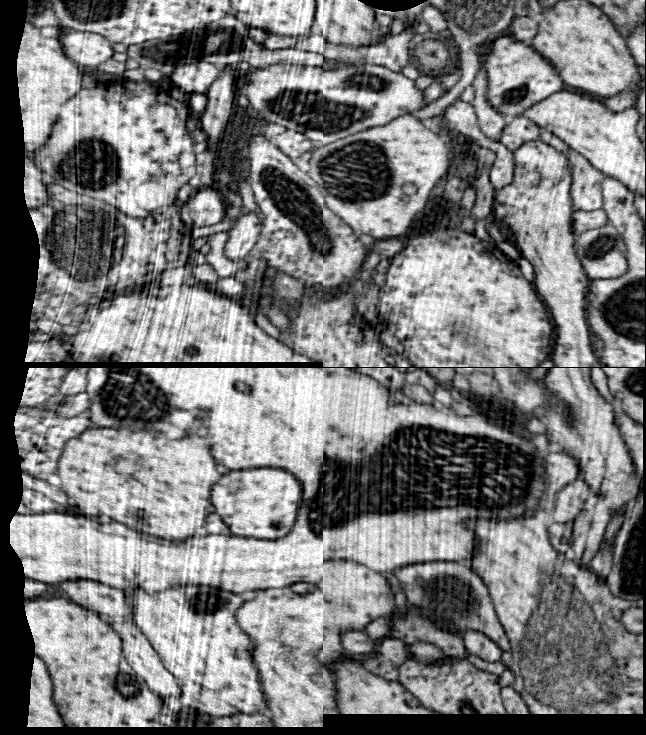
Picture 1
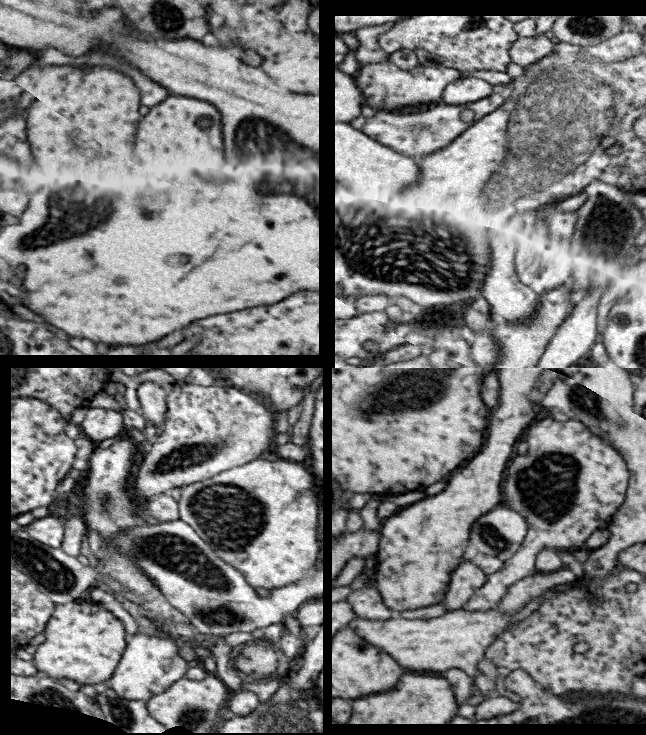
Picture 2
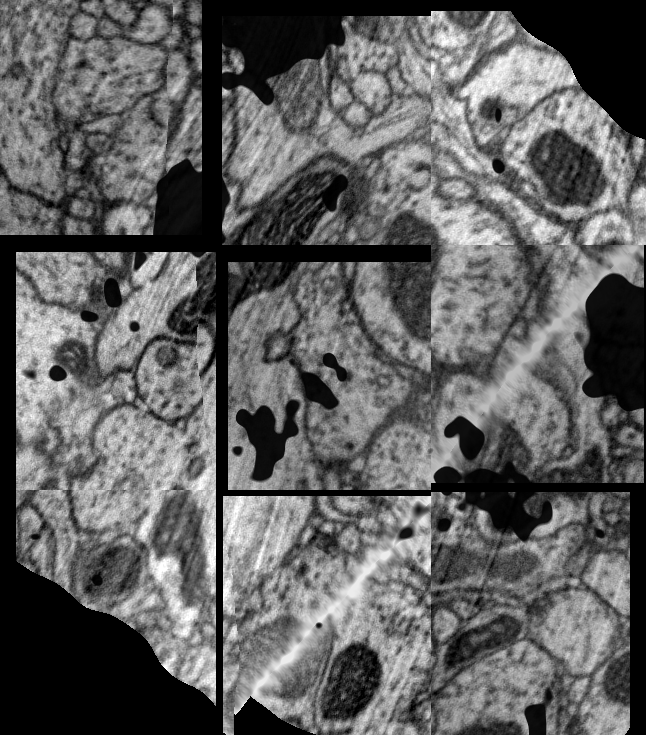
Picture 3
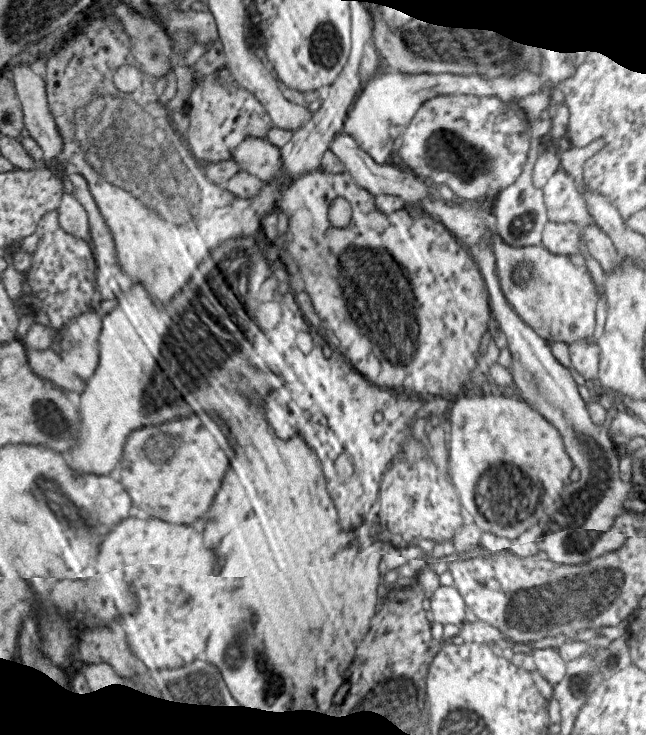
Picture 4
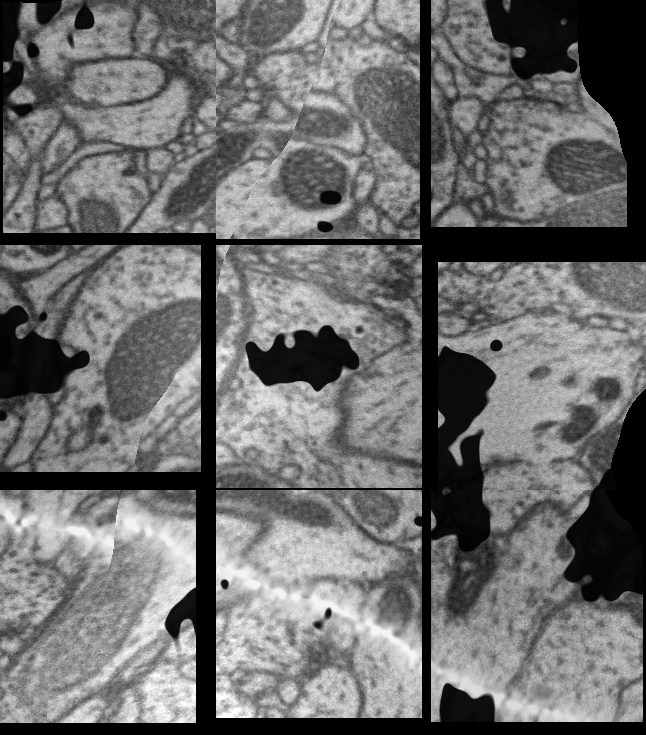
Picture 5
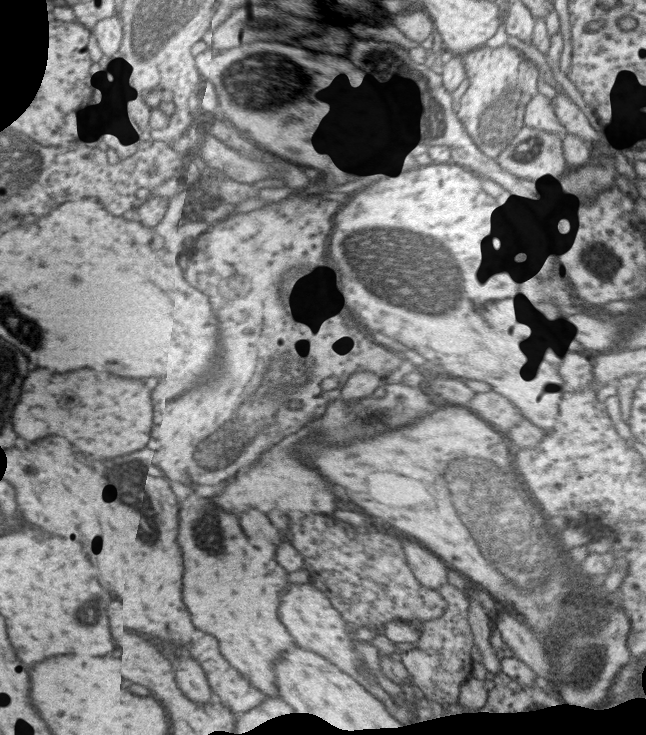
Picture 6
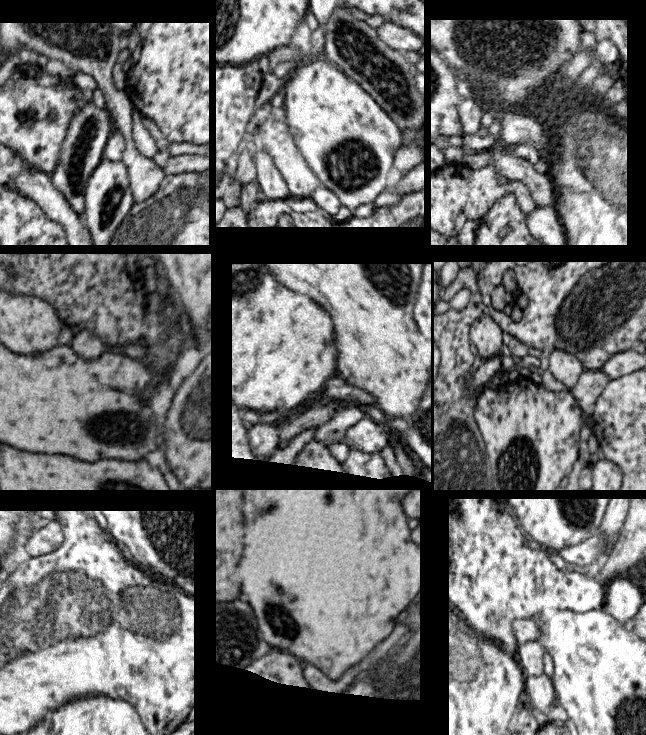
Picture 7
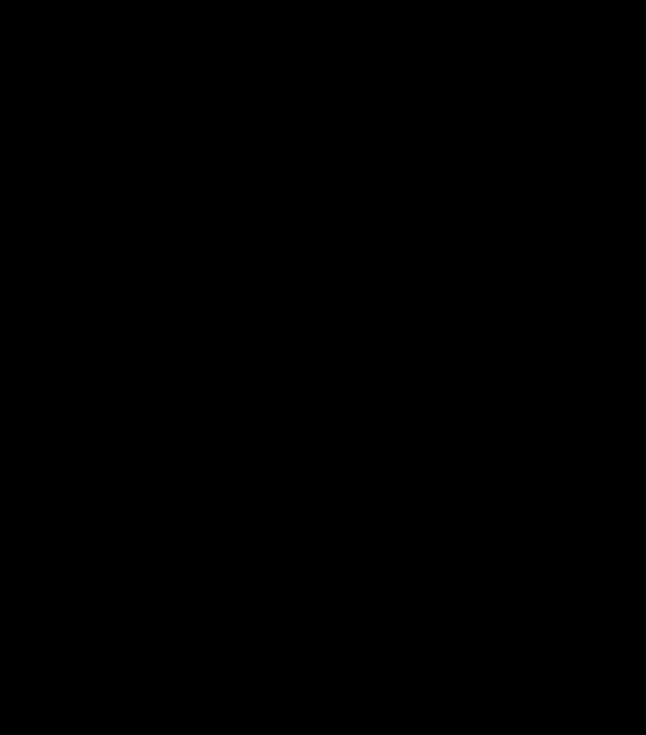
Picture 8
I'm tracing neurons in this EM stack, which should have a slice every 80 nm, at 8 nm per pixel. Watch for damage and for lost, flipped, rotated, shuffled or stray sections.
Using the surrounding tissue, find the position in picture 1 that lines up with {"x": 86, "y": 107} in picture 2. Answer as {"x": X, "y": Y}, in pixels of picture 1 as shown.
{"x": 149, "y": 489}

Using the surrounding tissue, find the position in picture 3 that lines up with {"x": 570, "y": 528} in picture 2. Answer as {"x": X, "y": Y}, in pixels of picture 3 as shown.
{"x": 622, "y": 164}

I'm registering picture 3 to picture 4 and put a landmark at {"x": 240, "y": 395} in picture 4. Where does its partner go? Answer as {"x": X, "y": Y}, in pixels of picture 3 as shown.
{"x": 248, "y": 319}

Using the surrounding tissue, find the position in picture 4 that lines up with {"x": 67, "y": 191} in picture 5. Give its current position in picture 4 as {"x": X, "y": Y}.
{"x": 570, "y": 258}

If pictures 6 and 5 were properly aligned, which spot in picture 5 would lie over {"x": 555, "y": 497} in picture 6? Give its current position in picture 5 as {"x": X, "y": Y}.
{"x": 40, "y": 613}

